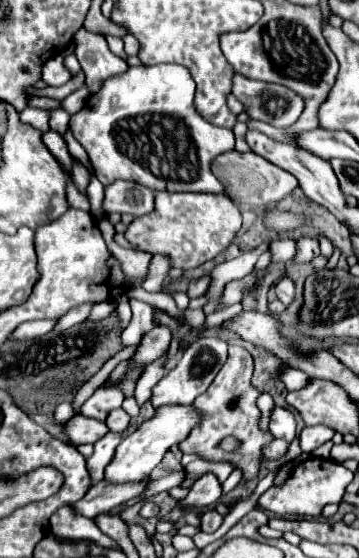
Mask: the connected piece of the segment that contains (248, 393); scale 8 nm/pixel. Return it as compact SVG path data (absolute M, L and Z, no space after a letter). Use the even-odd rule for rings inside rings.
M229 346L229 358L223 364L221 372L215 376L209 390L201 398L195 398L195 402L193 402L193 408L197 412L201 412L201 422L179 444L183 454L195 454L195 456L209 460L209 462L230 461L235 470L241 470L243 482L253 480L259 474L261 460L263 460L261 448L265 444L273 442L273 436L259 428L261 412L257 408L257 398L259 398L261 392L255 390L255 386L251 384L251 378L253 378L253 358L251 358L251 354L245 348ZM225 436L235 436L237 440L241 440L239 449L233 452L225 452L217 448L219 442Z

